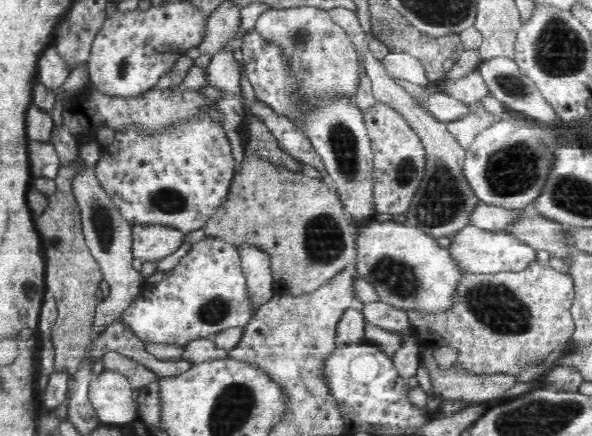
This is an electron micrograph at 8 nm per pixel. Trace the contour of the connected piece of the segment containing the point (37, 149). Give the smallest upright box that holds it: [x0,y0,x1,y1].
[26,139,60,181]

